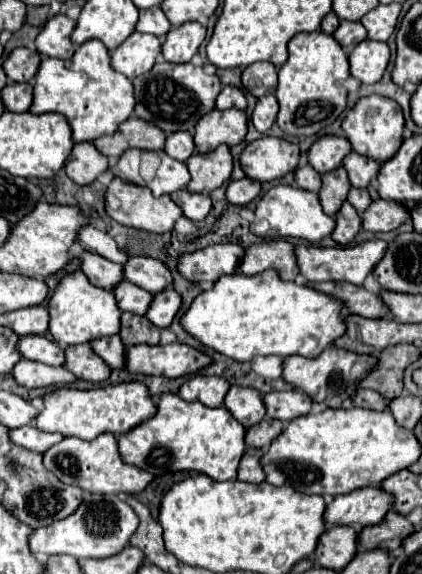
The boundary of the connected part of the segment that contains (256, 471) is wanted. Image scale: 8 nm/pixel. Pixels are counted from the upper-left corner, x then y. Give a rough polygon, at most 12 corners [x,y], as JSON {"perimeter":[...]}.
{"perimeter":[[247,448],[239,464],[241,482],[263,482],[263,450]]}

